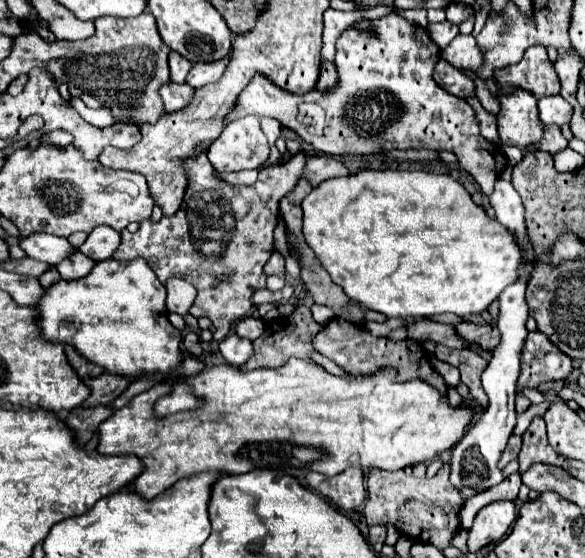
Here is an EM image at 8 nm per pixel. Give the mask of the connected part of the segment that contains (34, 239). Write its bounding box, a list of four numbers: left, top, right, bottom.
[19,233,75,265]

